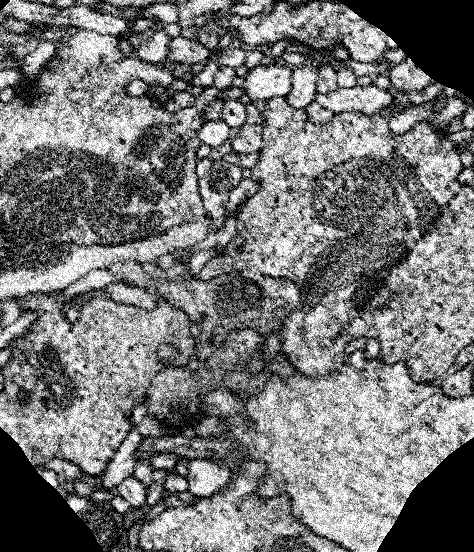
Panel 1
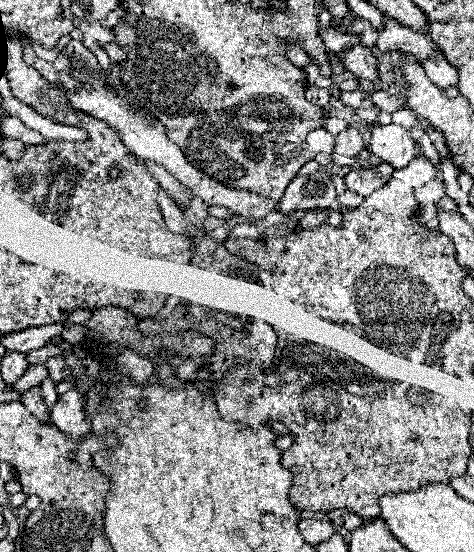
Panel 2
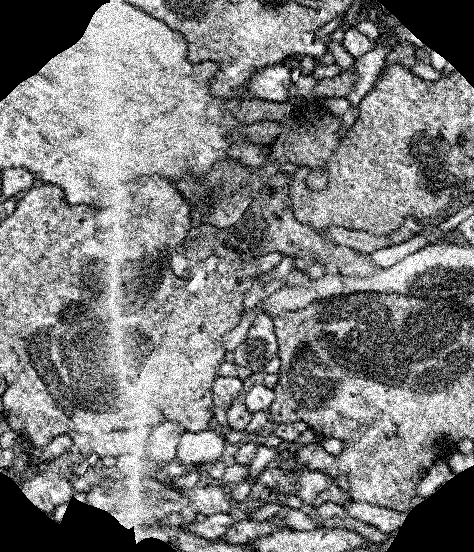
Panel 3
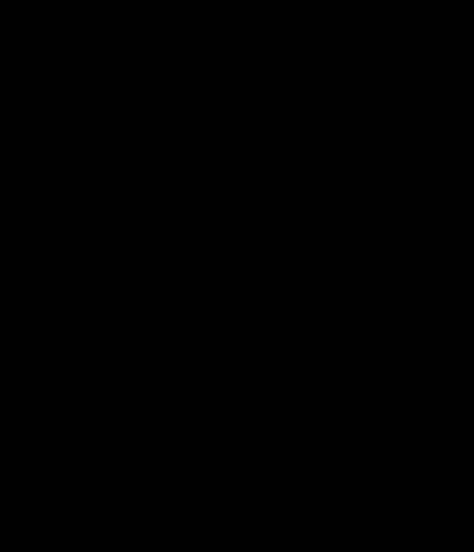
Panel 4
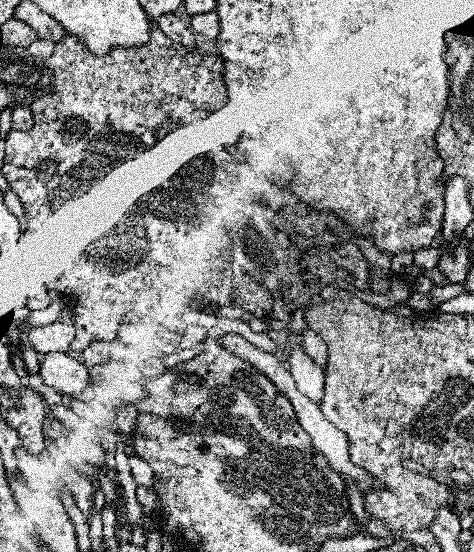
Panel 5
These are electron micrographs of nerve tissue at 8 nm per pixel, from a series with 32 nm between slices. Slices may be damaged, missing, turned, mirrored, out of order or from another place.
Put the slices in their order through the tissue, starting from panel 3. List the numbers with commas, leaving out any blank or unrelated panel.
3, 1, 2, 5

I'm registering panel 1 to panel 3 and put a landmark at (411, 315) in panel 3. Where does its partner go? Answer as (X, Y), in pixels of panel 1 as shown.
(66, 222)

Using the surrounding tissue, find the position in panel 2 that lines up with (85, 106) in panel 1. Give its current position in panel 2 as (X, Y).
(252, 36)

